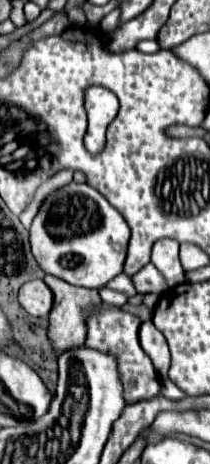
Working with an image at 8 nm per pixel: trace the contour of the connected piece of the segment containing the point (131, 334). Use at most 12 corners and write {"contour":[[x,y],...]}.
{"contour":[[100,303],[86,345],[116,357],[124,401],[160,393],[138,317]]}

